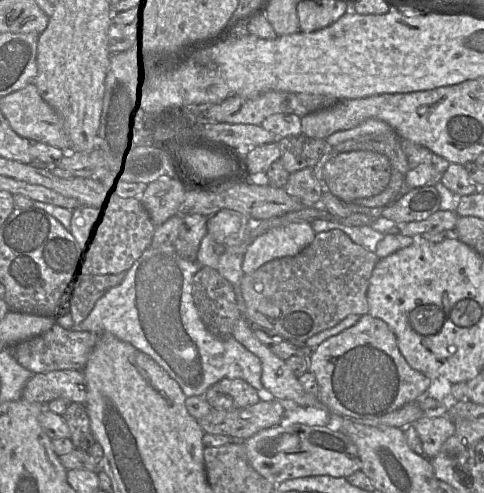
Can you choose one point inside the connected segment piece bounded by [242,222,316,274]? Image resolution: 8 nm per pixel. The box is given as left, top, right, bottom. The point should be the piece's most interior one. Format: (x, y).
(290, 239)

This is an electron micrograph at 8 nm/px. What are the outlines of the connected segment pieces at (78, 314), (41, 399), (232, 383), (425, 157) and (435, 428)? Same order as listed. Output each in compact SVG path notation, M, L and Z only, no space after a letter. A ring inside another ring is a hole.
M82 272L71 299L75 308L74 318L79 323L84 322L97 301L112 287L119 285L125 276L126 273L92 276L91 274Z
M59 370L33 374L22 391L22 399L30 403L47 405L55 399L86 404L87 381L83 371Z
M222 379L210 387L205 398L214 409L238 409L260 401L258 391L242 379Z
M400 139L409 170L405 175L405 191L422 186L435 186L441 181L450 162L428 148L406 139Z
M422 415L414 424L423 446L423 455L434 458L444 442L455 432L453 421L447 417L430 418Z

